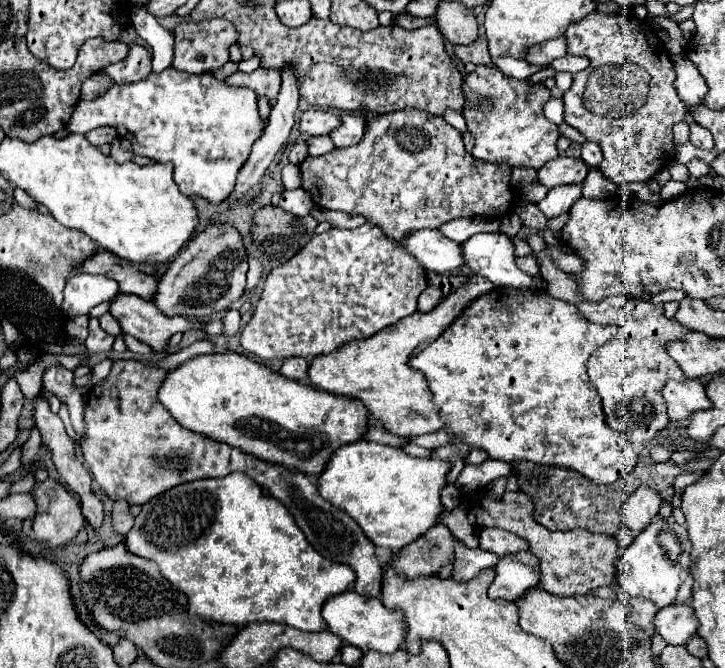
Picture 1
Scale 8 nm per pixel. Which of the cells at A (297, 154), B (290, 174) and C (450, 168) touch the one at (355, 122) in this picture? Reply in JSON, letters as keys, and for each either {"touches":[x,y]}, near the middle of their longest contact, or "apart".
{"A":"apart","B":"apart","C":{"touches":[356,143]}}

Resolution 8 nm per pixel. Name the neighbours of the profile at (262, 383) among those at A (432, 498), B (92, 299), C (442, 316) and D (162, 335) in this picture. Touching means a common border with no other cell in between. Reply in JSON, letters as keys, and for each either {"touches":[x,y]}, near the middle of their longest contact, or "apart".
{"A":{"touches":[335,452]},"B":"apart","C":{"touches":[342,395]},"D":"apart"}

